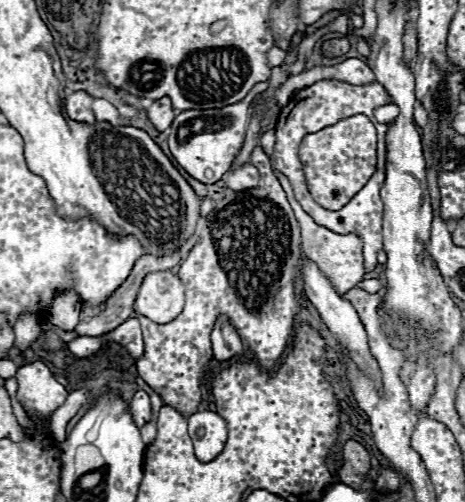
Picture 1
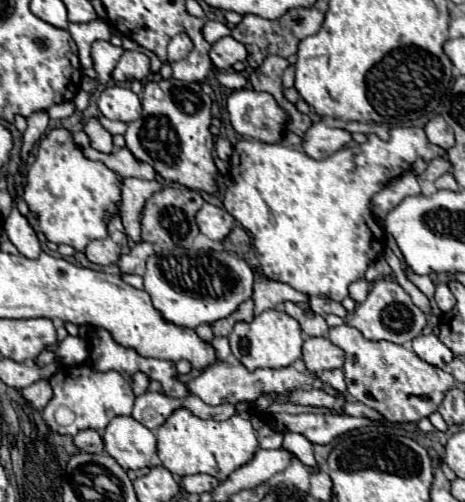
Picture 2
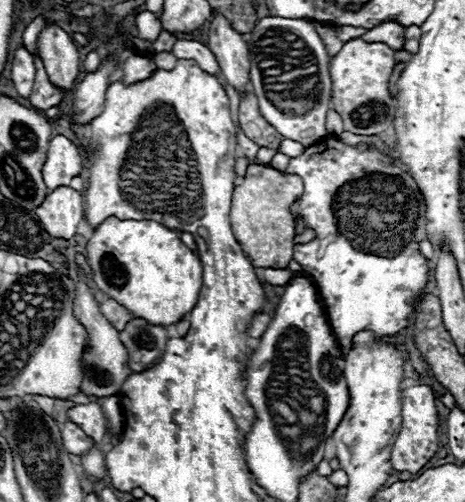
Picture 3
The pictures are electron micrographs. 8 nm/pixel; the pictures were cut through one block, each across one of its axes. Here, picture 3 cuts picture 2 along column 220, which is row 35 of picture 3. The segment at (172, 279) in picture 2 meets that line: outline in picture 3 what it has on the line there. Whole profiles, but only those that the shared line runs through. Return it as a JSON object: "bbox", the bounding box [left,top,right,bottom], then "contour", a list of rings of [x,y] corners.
{"bbox":[248,16,332,146],"contour":[[[268,16],[258,20],[254,26],[250,40],[248,40],[248,52],[250,52],[250,82],[254,88],[254,94],[258,98],[260,114],[266,118],[270,126],[276,128],[276,132],[284,138],[296,140],[302,146],[312,146],[324,136],[326,132],[326,112],[330,108],[332,100],[332,80],[328,72],[330,56],[324,48],[324,42],[320,40],[318,32],[314,30],[310,20],[304,18],[280,18],[280,16]]]}

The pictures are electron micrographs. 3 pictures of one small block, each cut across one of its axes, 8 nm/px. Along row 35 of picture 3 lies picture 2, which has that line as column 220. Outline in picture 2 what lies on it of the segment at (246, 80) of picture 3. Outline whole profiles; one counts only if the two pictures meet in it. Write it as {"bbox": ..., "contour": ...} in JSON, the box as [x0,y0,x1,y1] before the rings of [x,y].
{"bbox":[196,202,234,242],"contour":[[[204,202],[204,206],[198,210],[196,224],[198,224],[200,232],[206,234],[210,240],[222,242],[226,238],[226,234],[232,230],[234,218],[224,208]]]}

